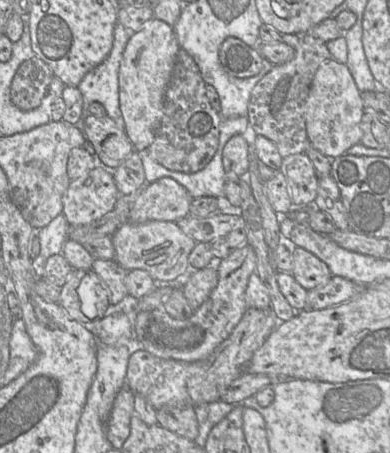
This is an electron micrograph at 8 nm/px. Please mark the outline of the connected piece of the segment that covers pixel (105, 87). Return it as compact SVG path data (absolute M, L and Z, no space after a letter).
M117 22L114 28L113 45L108 57L87 73L77 86L84 103L81 118L74 125L82 132L86 117L91 115L88 107L93 102L101 103L118 128L125 131L125 122L119 103L119 68L132 33L135 32L131 32Z

